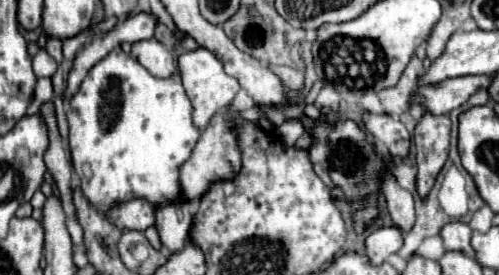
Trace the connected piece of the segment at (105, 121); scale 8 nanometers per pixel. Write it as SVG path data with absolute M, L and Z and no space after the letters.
M117 47L107 57L97 61L97 65L93 65L69 105L71 107L67 111L67 122L71 161L73 169L81 179L83 195L89 199L89 203L97 211L105 213L109 207L121 201L143 197L156 208L155 227L159 231L161 243L169 247L169 251L183 249L183 245L189 241L189 227L193 223L193 217L191 201L181 197L179 167L191 157L191 151L201 133L191 121L191 101L185 95L179 73L173 73L173 77L167 79L153 77L133 57L123 53L121 47Z

